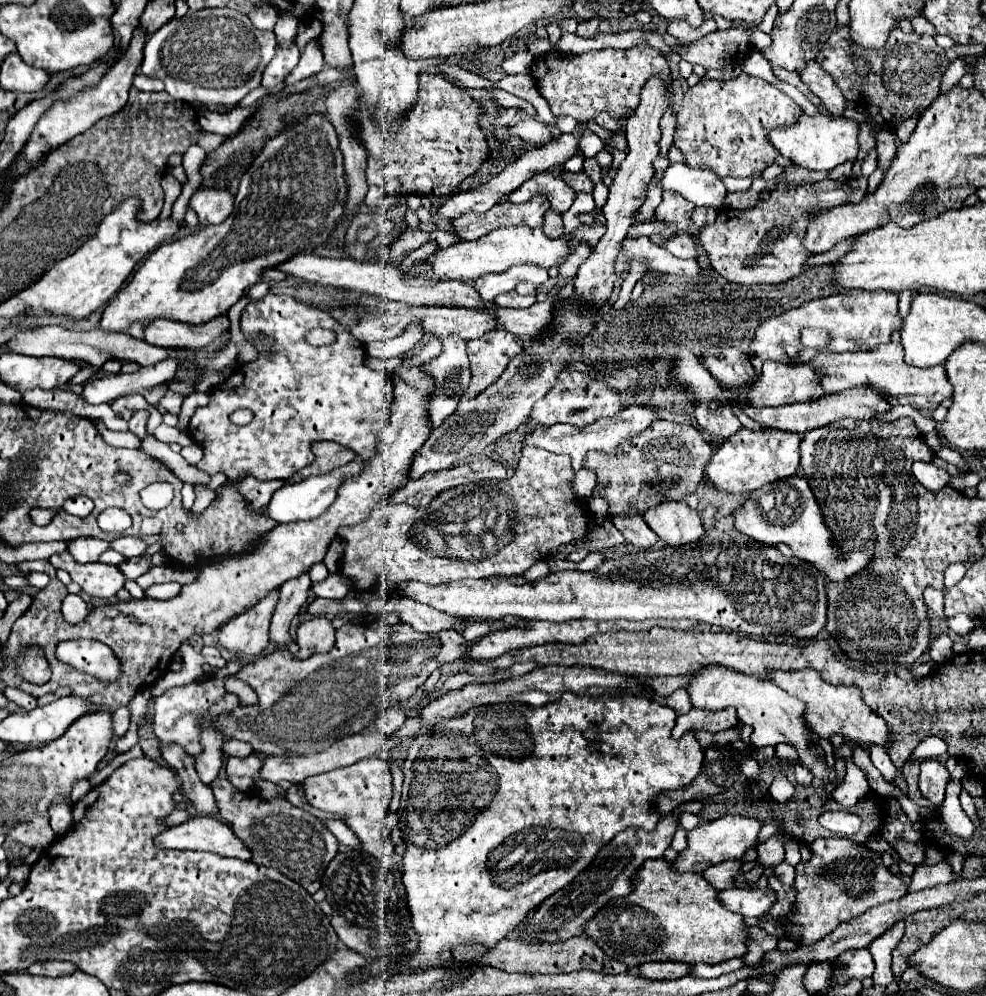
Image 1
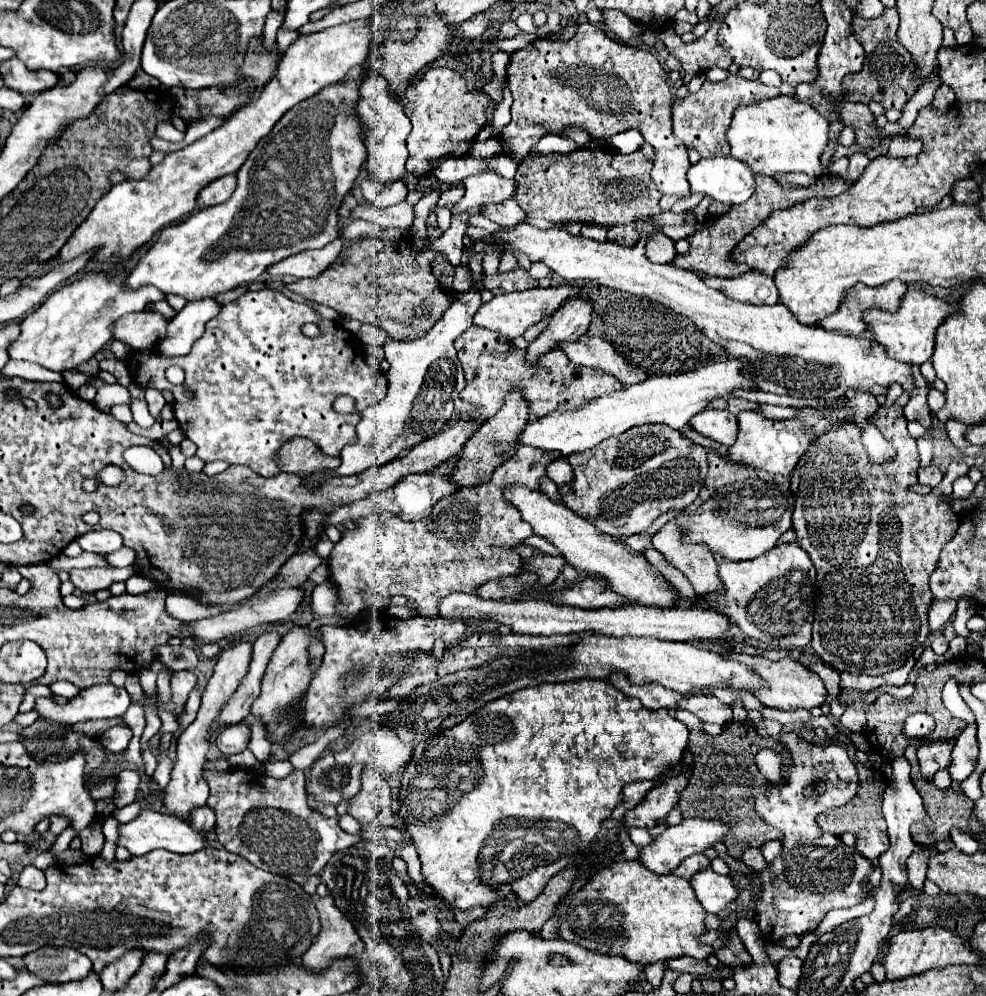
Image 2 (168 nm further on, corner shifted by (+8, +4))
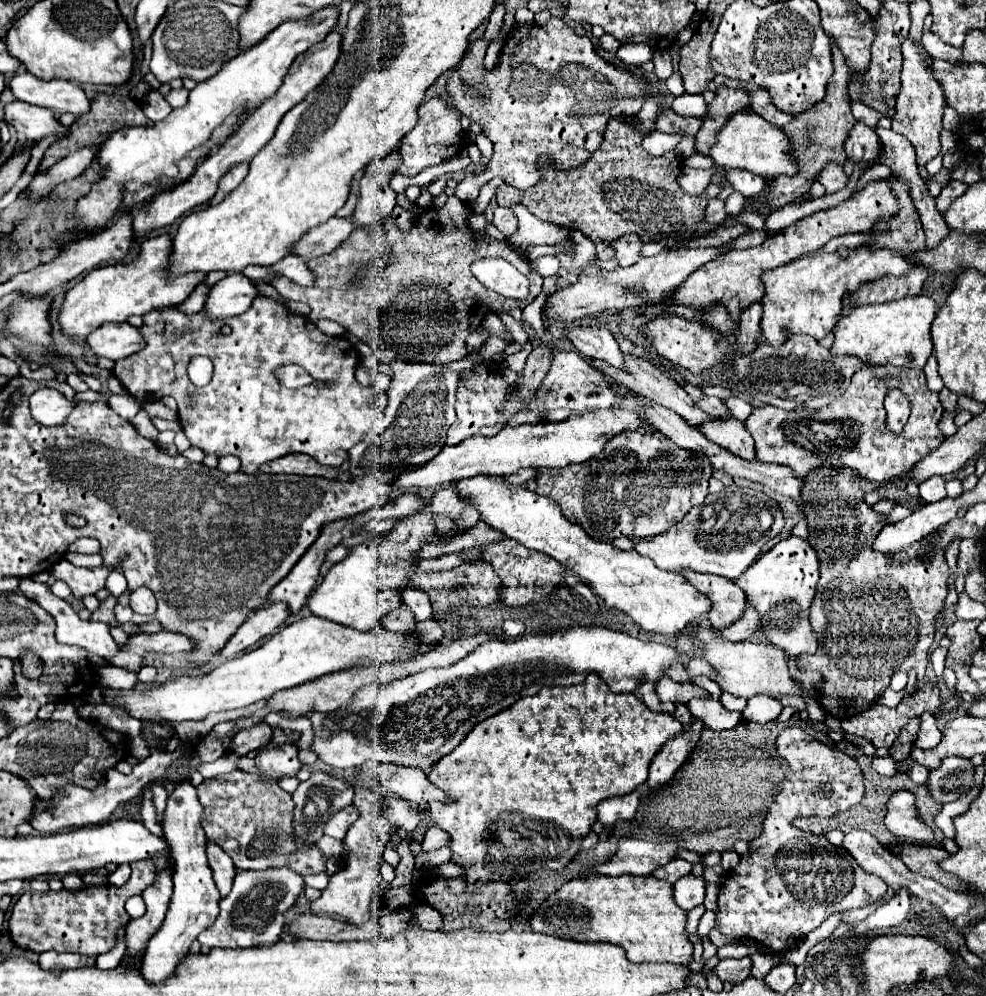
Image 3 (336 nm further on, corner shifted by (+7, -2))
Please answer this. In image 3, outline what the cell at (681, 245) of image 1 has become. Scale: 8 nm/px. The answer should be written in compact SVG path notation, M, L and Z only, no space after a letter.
M622 235L618 239L614 239L610 243L612 251L614 251L614 257L618 259L618 265L620 267L630 267L634 265L638 259L640 259L640 249L642 249L642 241L638 239L638 235Z

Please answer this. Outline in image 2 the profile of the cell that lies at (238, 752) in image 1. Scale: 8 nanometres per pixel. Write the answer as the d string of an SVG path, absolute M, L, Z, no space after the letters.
M245 723L229 725L229 727L225 727L223 731L217 733L215 743L217 743L219 751L223 751L225 755L241 753L249 743L249 727Z

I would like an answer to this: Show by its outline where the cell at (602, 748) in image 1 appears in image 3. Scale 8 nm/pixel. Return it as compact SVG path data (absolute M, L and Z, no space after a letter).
M590 673L580 685L572 685L572 687L542 687L542 691L538 691L538 695L520 699L518 703L514 703L506 711L500 711L498 715L492 715L490 719L486 719L486 723L480 723L478 727L474 727L474 731L470 731L470 735L450 755L440 759L432 767L428 779L436 787L440 787L444 793L448 793L452 797L452 803L430 803L428 809L424 811L424 815L434 825L438 825L440 829L450 833L452 841L450 841L448 847L454 851L452 861L460 863L464 867L464 877L468 879L468 883L498 881L498 879L500 881L514 881L514 879L520 879L520 877L528 877L530 873L536 873L540 869L560 871L582 849L580 841L582 841L582 837L586 837L590 833L590 827L596 821L596 805L602 799L632 793L632 791L636 791L636 787L646 783L650 761L662 749L662 745L670 737L678 735L680 731L682 731L682 725L680 725L680 721L674 715L650 711L636 695L612 693L610 687L606 687L606 683L602 683L602 679L598 679L598 675L594 675L594 673Z

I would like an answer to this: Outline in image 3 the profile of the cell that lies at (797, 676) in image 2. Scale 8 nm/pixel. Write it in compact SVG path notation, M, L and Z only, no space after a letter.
M702 625L696 631L696 637L704 643L702 651L698 653L696 647L692 645L692 639L688 635L678 635L674 647L690 657L690 659L698 659L702 657L704 661L708 661L716 675L712 677L712 681L716 681L724 691L732 693L734 697L752 697L752 695L768 695L768 697L776 697L780 693L788 693L788 695L800 695L798 685L792 681L790 673L788 673L788 665L786 665L786 655L774 647L774 645L766 645L766 643L752 643L752 641L738 641L738 643L730 643L728 639L718 639L718 635L708 627Z

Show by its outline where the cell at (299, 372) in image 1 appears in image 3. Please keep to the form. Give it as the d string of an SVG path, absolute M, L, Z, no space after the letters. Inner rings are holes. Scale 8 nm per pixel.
M258 297L248 311L226 319L226 325L232 327L230 335L220 335L224 323L210 323L204 313L184 315L176 307L164 307L144 315L140 327L146 349L138 351L126 359L120 359L112 375L124 385L124 389L140 401L157 401L164 395L170 395L178 401L178 415L182 429L190 443L204 453L216 453L218 457L236 455L242 461L242 471L256 475L262 463L284 457L288 453L306 453L326 467L340 467L348 459L350 447L360 443L364 435L372 431L376 417L386 409L386 395L374 387L362 387L356 377L356 349L344 337L324 335L310 319L292 313L274 299ZM194 355L206 355L214 363L214 377L206 387L196 387L188 377L188 363ZM282 363L296 363L312 375L312 385L302 389L284 389L274 377L274 369ZM188 399L194 399L196 405L190 407ZM376 413L376 417L374 417Z

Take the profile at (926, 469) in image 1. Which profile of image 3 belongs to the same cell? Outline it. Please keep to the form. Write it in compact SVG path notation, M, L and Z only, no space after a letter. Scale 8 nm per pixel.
M930 477L928 481L920 483L920 497L926 503L936 503L940 499L946 497L946 487L944 487L946 479L944 477Z

